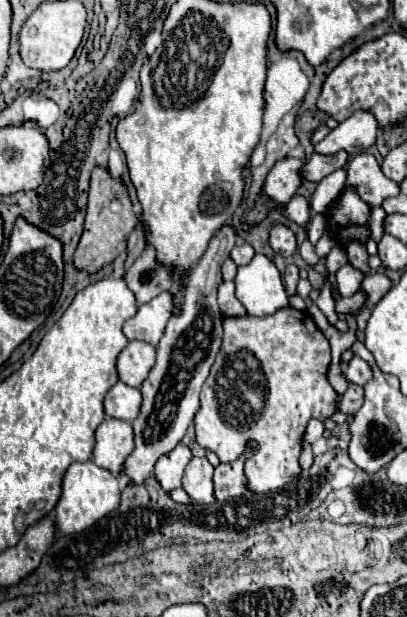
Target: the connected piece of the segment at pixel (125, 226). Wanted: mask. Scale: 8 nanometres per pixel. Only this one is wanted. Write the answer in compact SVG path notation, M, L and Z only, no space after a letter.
M97 166L91 174L85 230L75 250L75 266L79 270L87 270L89 274L93 274L103 266L111 264L127 248L127 238L137 224L139 224L139 216L133 212L127 186L121 180L113 178L107 168Z

